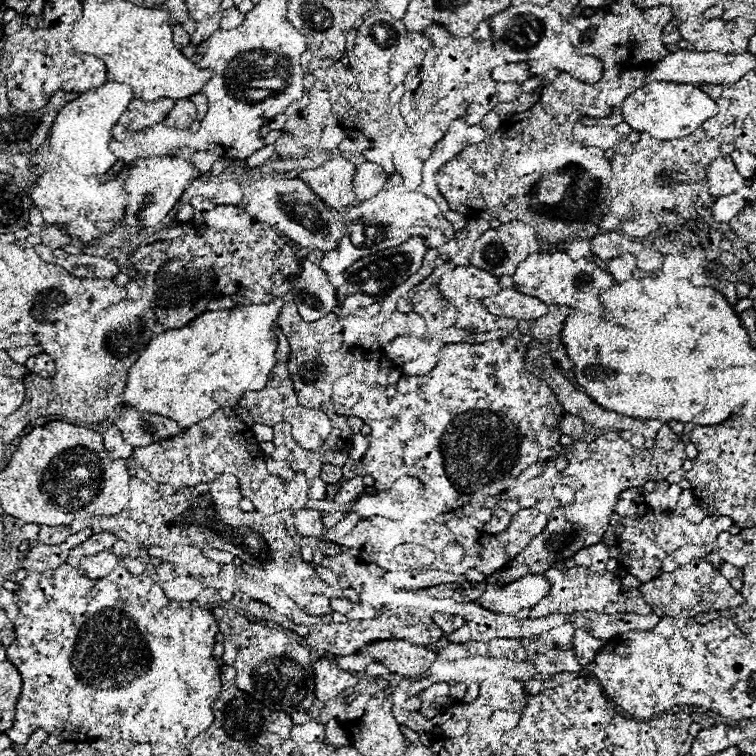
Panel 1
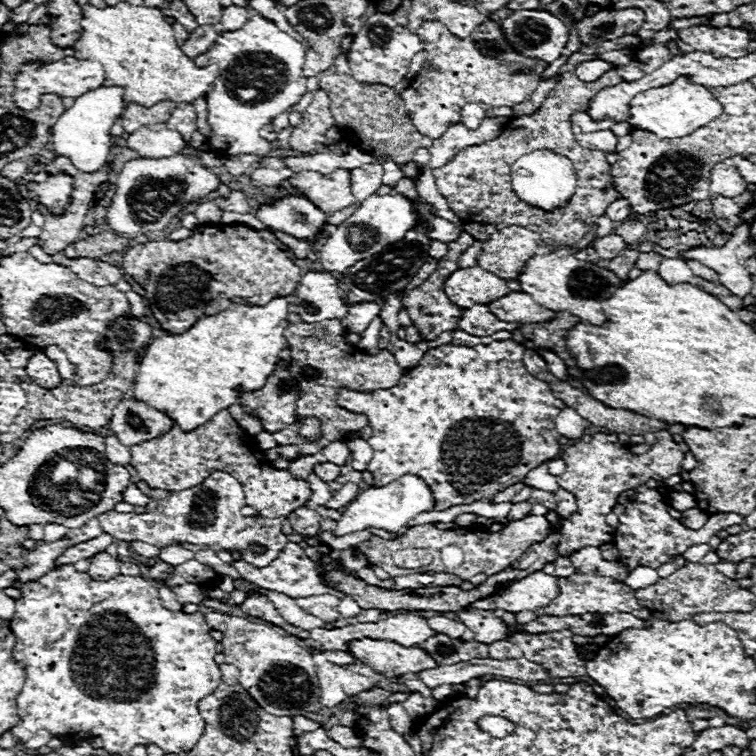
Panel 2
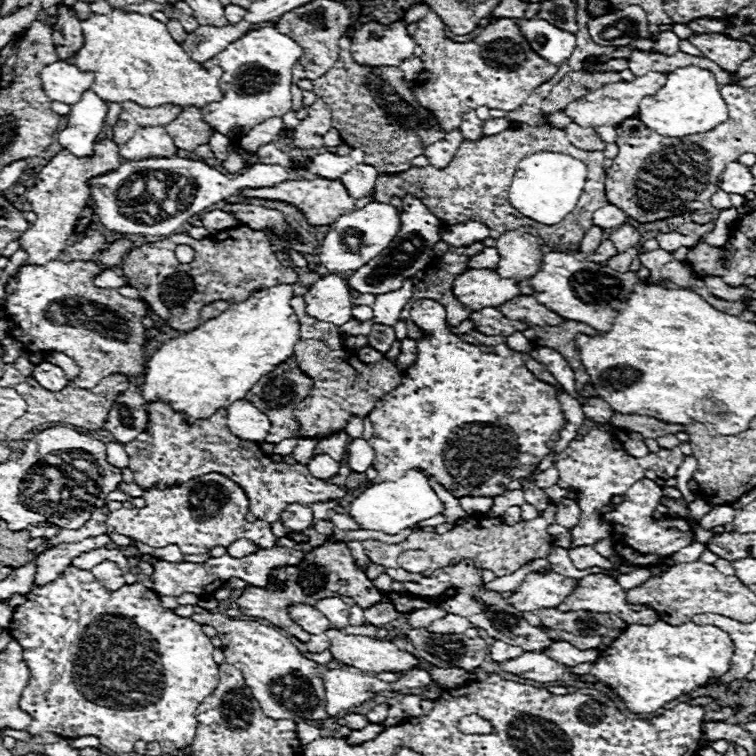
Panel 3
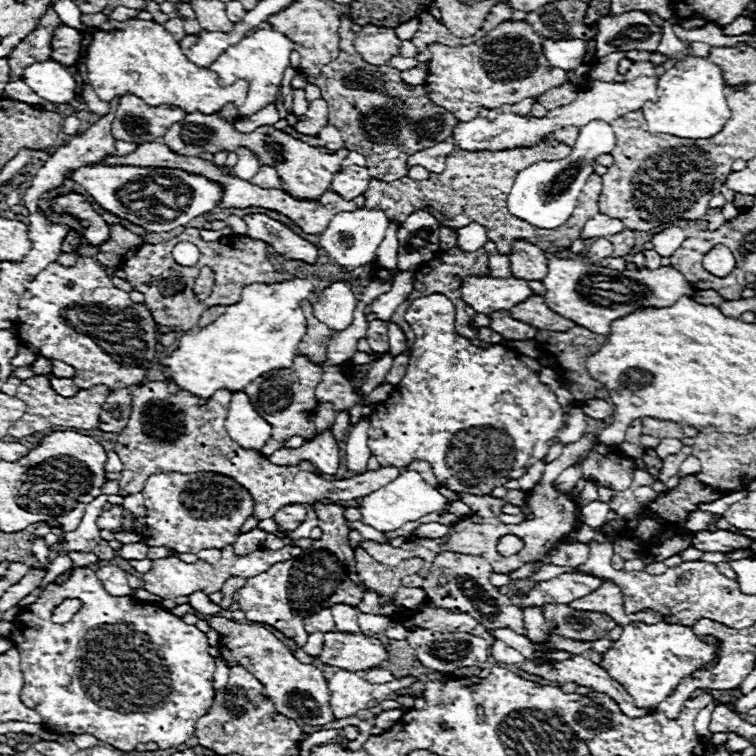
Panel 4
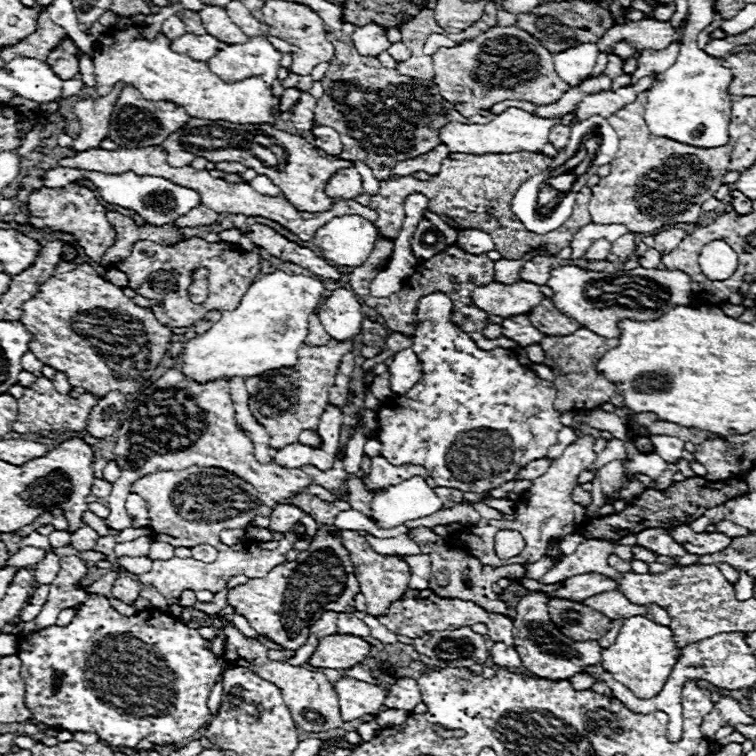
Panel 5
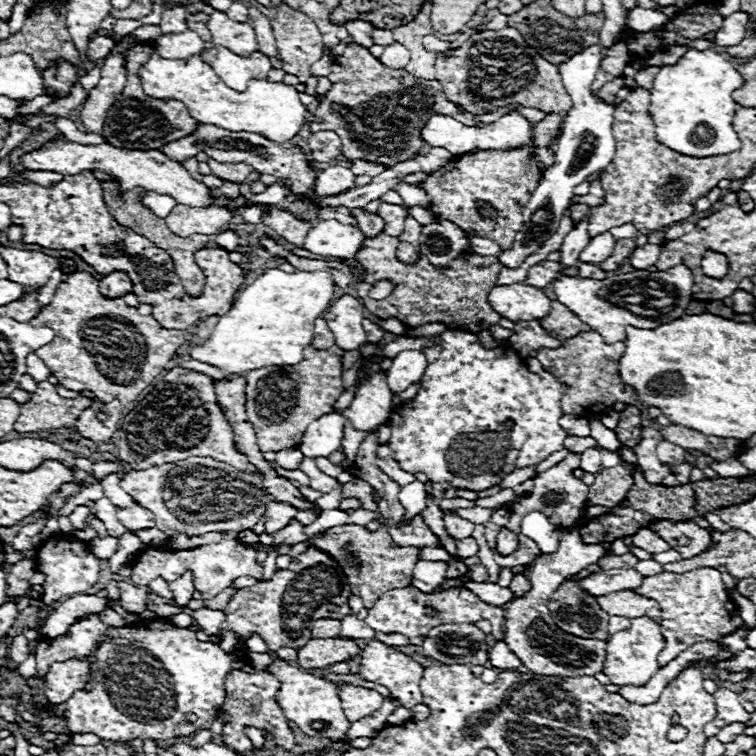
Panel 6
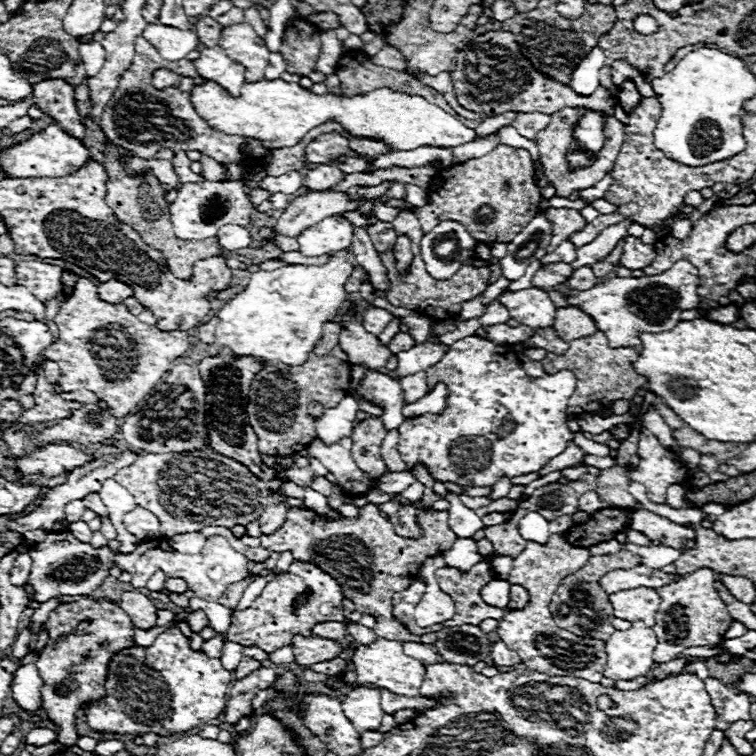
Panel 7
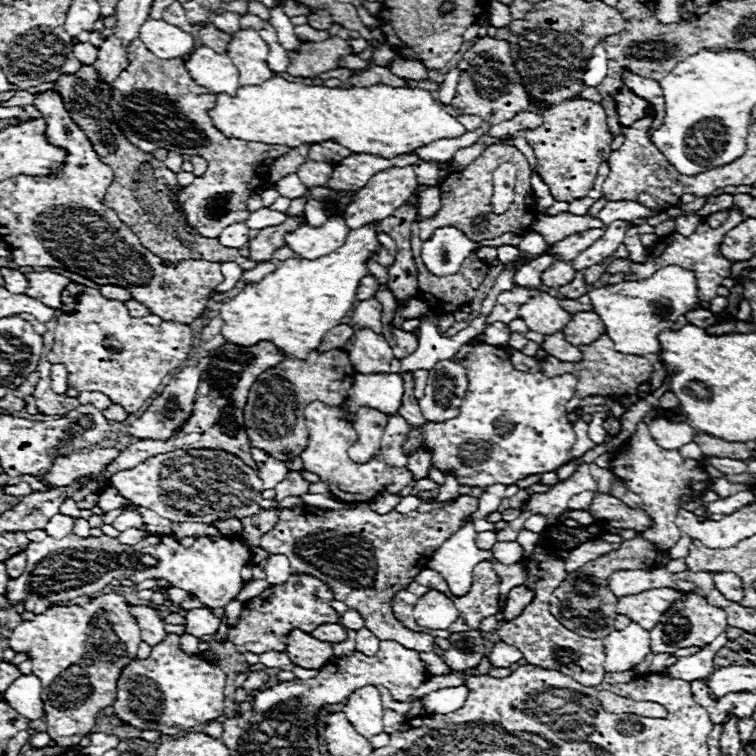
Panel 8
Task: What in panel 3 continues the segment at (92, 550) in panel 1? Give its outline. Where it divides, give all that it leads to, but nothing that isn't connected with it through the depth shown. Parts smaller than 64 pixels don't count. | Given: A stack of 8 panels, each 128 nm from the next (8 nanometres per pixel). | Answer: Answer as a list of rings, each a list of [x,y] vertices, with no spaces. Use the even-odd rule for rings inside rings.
[[[92,536],[92,538],[80,540],[80,542],[46,548],[36,558],[38,572],[34,576],[34,586],[42,586],[42,584],[54,580],[72,562],[72,558],[76,558],[78,554],[90,552],[90,550],[96,550],[96,548],[102,548],[106,544],[110,544],[110,538],[108,536]]]

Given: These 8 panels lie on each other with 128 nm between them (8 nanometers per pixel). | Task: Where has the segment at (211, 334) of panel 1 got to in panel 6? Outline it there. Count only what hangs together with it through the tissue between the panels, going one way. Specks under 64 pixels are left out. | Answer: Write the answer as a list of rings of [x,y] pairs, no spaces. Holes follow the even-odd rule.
[[[270,268],[260,274],[250,286],[238,292],[232,308],[220,316],[220,322],[212,330],[212,336],[206,344],[190,348],[190,358],[198,362],[206,362],[218,366],[226,374],[244,374],[264,366],[294,366],[302,362],[302,350],[314,340],[314,320],[330,306],[334,298],[334,280],[328,272],[282,272],[278,268]]]

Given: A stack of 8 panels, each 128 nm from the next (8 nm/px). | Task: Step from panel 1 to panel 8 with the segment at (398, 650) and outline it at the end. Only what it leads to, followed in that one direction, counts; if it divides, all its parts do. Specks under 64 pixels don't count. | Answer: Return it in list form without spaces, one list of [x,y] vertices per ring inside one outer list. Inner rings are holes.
[[[292,630],[286,638],[286,654],[300,668],[322,668],[332,656],[332,644],[320,642],[302,630]]]

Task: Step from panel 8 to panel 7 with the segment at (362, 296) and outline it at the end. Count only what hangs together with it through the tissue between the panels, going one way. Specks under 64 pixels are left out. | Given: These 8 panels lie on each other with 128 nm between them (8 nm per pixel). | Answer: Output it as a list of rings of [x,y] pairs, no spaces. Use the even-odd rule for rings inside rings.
[[[356,268],[356,272],[350,276],[350,280],[346,282],[346,292],[358,292],[360,290],[360,286],[362,286],[362,282],[368,278],[368,274],[364,272],[364,270],[360,270],[360,268]],[[360,274],[362,274],[362,280],[360,280]]]

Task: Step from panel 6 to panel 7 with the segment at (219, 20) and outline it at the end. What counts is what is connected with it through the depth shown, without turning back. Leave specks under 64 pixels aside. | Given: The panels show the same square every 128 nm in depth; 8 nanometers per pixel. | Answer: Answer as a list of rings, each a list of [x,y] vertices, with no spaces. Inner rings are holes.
[[[242,22],[236,26],[222,28],[220,46],[226,50],[230,58],[234,58],[234,62],[246,68],[246,82],[258,82],[264,78],[264,68],[268,64],[270,50],[250,24]]]

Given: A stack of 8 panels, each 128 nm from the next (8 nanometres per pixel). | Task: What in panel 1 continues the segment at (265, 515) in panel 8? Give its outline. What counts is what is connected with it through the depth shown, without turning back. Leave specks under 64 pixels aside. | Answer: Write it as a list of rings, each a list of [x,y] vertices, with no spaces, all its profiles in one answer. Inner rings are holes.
[[[310,508],[298,510],[294,514],[294,526],[302,536],[308,536],[308,538],[320,540],[322,534],[324,534],[324,524],[320,520],[320,512],[318,510],[310,510]]]

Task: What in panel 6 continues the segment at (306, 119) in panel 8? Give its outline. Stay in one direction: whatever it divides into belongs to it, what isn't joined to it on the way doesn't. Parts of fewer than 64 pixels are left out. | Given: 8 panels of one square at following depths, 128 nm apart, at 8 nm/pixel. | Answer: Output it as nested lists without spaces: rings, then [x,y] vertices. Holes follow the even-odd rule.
[[[156,50],[146,66],[140,68],[142,88],[152,98],[174,98],[186,104],[190,116],[194,116],[202,124],[214,124],[224,130],[250,130],[270,138],[272,142],[290,142],[302,126],[306,124],[306,106],[298,98],[298,90],[284,82],[268,82],[268,80],[250,80],[244,92],[236,92],[228,88],[214,70],[202,62],[200,56],[192,56],[186,60],[166,60]],[[510,112],[506,116],[502,116],[500,120],[478,128],[478,126],[464,126],[462,122],[454,120],[452,116],[444,116],[444,114],[434,114],[426,126],[420,132],[420,138],[430,146],[442,146],[446,150],[450,150],[454,156],[468,152],[472,148],[478,150],[508,150],[508,148],[518,148],[518,146],[532,146],[532,136],[530,136],[530,122],[526,118],[522,118],[518,112]]]

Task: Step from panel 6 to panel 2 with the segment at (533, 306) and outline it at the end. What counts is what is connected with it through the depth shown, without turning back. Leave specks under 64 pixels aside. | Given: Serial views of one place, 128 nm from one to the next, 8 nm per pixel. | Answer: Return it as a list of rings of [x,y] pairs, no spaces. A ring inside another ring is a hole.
[[[472,266],[452,272],[444,282],[444,292],[456,306],[470,308],[478,302],[494,302],[494,298],[508,294],[510,288],[506,280],[494,272],[488,272],[482,266]]]

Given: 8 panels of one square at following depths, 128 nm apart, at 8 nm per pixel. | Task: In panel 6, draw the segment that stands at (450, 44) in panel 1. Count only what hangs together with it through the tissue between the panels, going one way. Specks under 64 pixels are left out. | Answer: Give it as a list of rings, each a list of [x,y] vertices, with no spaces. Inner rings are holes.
[[[514,28],[504,30],[484,30],[468,38],[460,48],[454,50],[450,58],[438,58],[436,62],[436,80],[442,84],[442,90],[450,102],[454,102],[458,108],[470,112],[470,114],[488,114],[502,106],[520,104],[526,108],[538,108],[542,112],[568,112],[572,106],[572,98],[566,92],[558,68],[546,62],[542,56],[536,54],[534,48],[526,44],[526,40],[520,36]]]

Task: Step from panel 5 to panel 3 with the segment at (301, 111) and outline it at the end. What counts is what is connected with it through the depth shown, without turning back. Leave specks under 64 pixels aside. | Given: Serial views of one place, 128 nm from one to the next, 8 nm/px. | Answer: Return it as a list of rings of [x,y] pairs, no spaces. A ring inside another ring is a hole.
[[[318,98],[312,106],[308,106],[308,118],[300,120],[294,128],[294,138],[304,142],[306,146],[322,146],[322,136],[330,130],[330,106],[322,98]]]

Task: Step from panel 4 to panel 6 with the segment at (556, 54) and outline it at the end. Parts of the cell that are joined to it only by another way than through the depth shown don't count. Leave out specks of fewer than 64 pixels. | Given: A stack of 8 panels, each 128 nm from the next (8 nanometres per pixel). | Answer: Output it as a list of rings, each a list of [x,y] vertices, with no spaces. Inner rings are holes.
[[[590,46],[590,48],[582,50],[580,54],[576,54],[574,58],[570,58],[568,62],[564,62],[562,66],[558,66],[562,84],[566,86],[568,94],[572,96],[574,106],[564,116],[564,134],[560,138],[560,146],[554,156],[556,162],[542,174],[538,188],[534,190],[530,202],[526,204],[526,208],[522,212],[524,228],[516,234],[512,248],[504,250],[498,256],[498,260],[506,268],[518,268],[530,254],[534,254],[558,230],[558,222],[560,222],[564,210],[570,206],[570,198],[574,196],[572,194],[574,186],[584,182],[586,176],[604,170],[614,158],[614,152],[616,152],[616,140],[612,136],[614,106],[604,104],[590,90],[590,86],[596,78],[596,72],[600,68],[600,60],[602,60],[600,46]]]

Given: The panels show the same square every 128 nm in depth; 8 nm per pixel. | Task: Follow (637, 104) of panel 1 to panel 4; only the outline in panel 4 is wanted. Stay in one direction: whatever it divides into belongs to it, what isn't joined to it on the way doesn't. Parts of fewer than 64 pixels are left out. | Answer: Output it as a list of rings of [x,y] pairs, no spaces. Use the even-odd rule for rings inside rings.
[[[686,42],[686,56],[678,58],[676,66],[658,78],[658,100],[642,106],[648,130],[654,134],[672,134],[678,138],[712,138],[730,120],[726,104],[726,82],[722,70],[702,56],[696,56]]]

